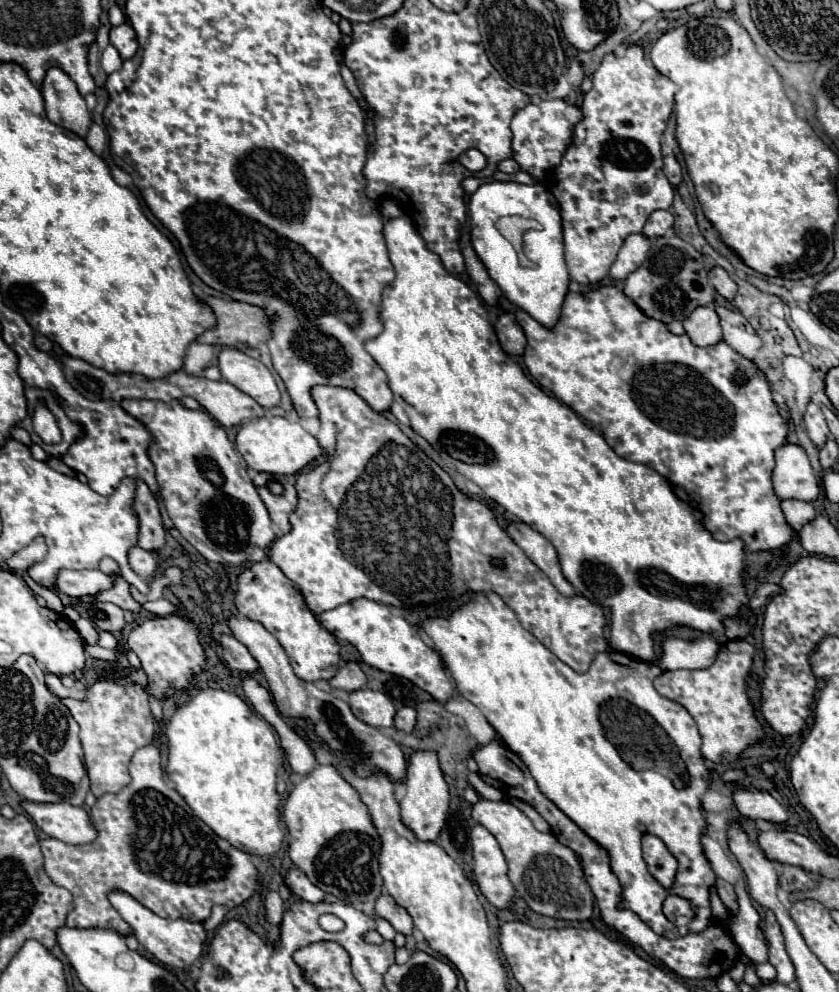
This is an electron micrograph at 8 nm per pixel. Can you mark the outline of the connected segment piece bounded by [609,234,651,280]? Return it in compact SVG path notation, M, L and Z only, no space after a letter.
M631 234L631 236L623 242L615 264L611 266L609 276L611 276L613 280L625 280L625 278L627 278L633 270L637 270L637 266L641 266L641 262L647 258L649 246L651 246L651 242L649 242L645 236L641 236L641 234Z

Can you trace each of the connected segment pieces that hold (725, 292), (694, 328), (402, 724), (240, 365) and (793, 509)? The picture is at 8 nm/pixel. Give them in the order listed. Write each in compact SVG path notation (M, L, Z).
M713 268L709 272L709 280L715 286L715 290L725 298L725 300L733 300L737 294L737 284L731 280L731 276L723 270L723 268Z
M701 306L683 322L685 334L695 346L713 346L721 340L721 322L713 306Z
M405 706L405 708L397 710L397 714L395 714L395 724L393 724L393 726L395 726L397 730L401 730L401 732L411 732L411 730L415 728L415 722L417 722L415 710L409 708L409 706Z
M223 348L219 352L219 370L229 384L249 394L263 408L279 404L279 388L263 362L243 354L237 348Z
M783 500L781 508L789 526L797 532L801 530L801 526L809 524L817 516L817 510L809 502L801 502L801 500Z

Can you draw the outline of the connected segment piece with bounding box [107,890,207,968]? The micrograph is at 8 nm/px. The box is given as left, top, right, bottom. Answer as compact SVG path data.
M111 890L107 894L111 906L121 914L121 918L129 924L133 930L133 936L139 940L139 944L151 952L159 962L175 966L175 968L189 968L199 956L203 954L203 946L207 940L207 932L201 922L189 922L189 920L167 920L153 914L149 908L139 904L133 896L121 890Z

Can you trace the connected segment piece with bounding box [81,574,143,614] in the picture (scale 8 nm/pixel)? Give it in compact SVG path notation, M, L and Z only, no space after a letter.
M115 574L115 580L117 580L117 582L113 584L113 588L105 590L105 592L99 592L97 596L81 598L81 600L83 600L83 602L89 602L89 600L95 600L95 602L113 602L113 604L117 604L119 608L129 610L129 612L133 612L133 614L143 612L143 606L141 606L137 600L133 600L133 596L131 596L131 592L129 592L129 584L125 582L125 578L123 578L121 574Z

